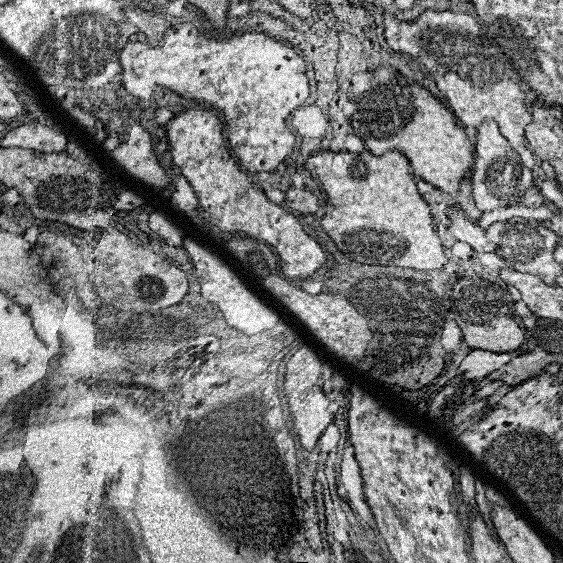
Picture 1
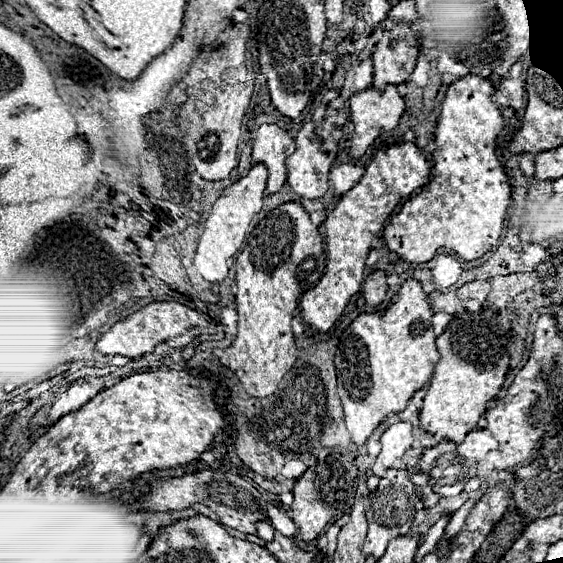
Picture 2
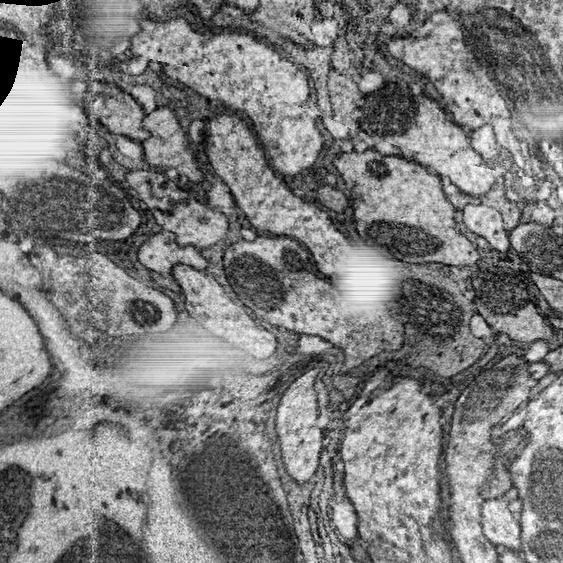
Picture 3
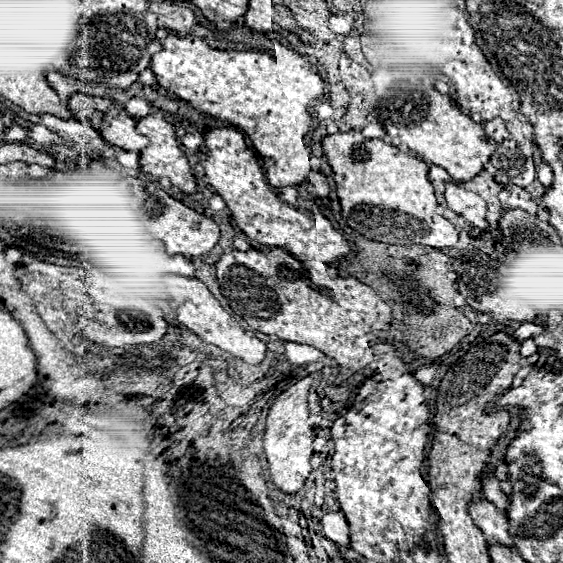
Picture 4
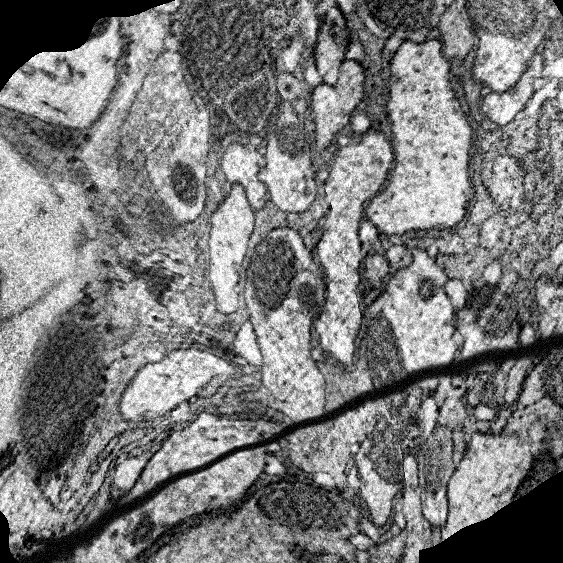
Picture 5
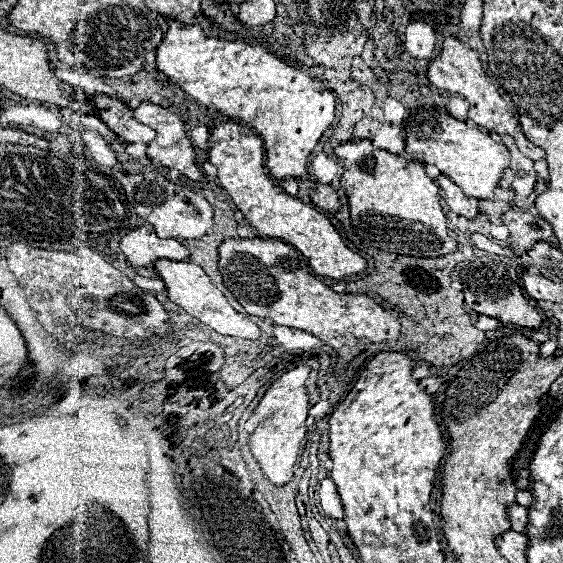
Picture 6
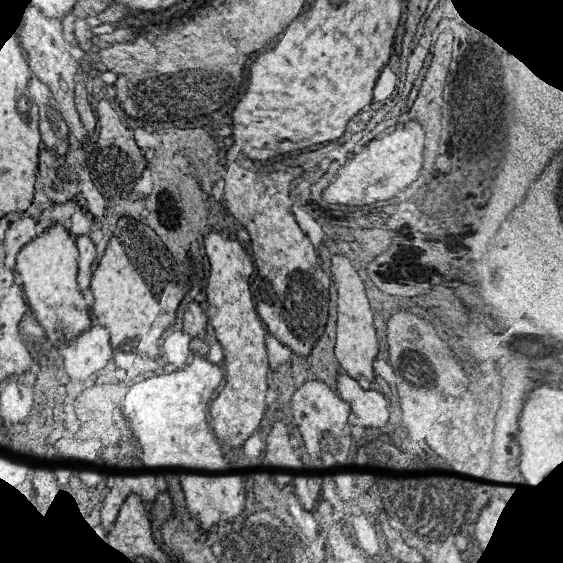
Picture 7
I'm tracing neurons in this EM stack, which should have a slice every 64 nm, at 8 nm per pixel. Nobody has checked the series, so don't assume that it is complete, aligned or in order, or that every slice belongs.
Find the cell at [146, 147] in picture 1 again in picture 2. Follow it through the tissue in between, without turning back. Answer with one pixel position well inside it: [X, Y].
[372, 115]

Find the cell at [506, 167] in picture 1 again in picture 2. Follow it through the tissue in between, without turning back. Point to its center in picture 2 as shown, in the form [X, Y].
[447, 468]

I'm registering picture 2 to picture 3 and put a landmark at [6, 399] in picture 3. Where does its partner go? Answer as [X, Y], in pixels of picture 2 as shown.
[86, 41]

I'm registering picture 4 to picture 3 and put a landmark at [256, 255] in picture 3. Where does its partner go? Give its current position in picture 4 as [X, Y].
[247, 265]

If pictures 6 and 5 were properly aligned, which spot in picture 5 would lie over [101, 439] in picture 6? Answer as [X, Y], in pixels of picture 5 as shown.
[58, 234]

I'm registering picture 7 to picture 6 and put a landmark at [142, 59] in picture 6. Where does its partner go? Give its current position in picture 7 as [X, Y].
[252, 522]

